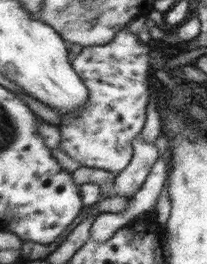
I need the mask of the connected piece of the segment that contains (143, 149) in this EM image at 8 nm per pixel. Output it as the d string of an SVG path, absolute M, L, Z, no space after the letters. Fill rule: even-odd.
M140 135L134 138L132 147L133 157L128 167L123 172L116 174L113 193L128 199L140 190L154 163L160 158L160 150L156 148L156 144L146 142Z

